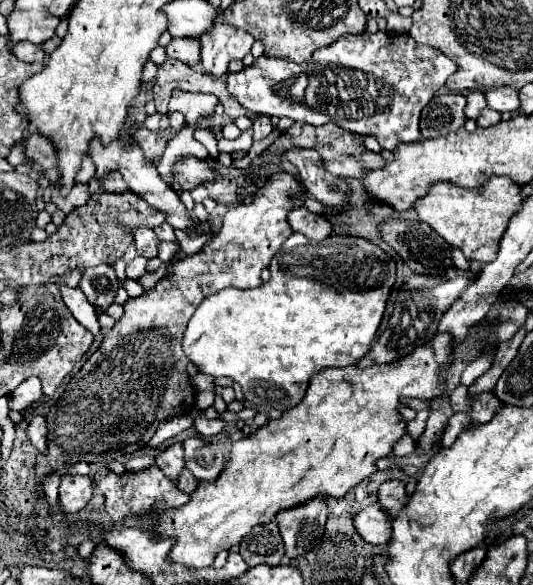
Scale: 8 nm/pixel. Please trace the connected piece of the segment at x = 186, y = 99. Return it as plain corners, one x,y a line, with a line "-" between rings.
174,91
172,93
168,109
170,112
178,111
186,117
186,123
194,123
200,115
208,115
214,111
218,99
214,95
204,93
186,93
186,91

